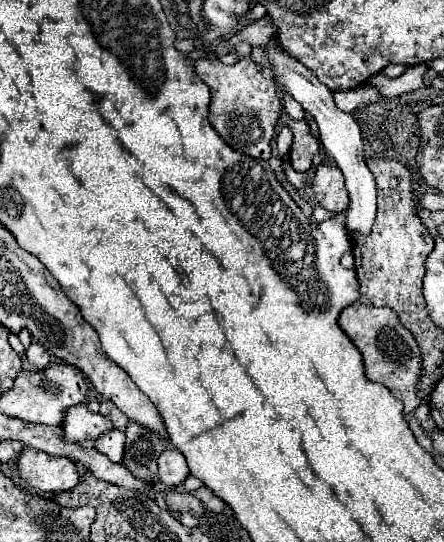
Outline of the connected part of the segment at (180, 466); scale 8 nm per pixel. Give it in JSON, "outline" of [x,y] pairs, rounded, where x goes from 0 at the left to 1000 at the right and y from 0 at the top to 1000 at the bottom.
{"outline":[[[372,830],[358,849],[354,849],[354,878],[358,886],[376,897],[376,900],[390,900],[390,897],[408,897],[412,886],[426,878],[421,871],[421,856],[412,849],[412,838],[408,834],[394,834],[394,830]]]}

